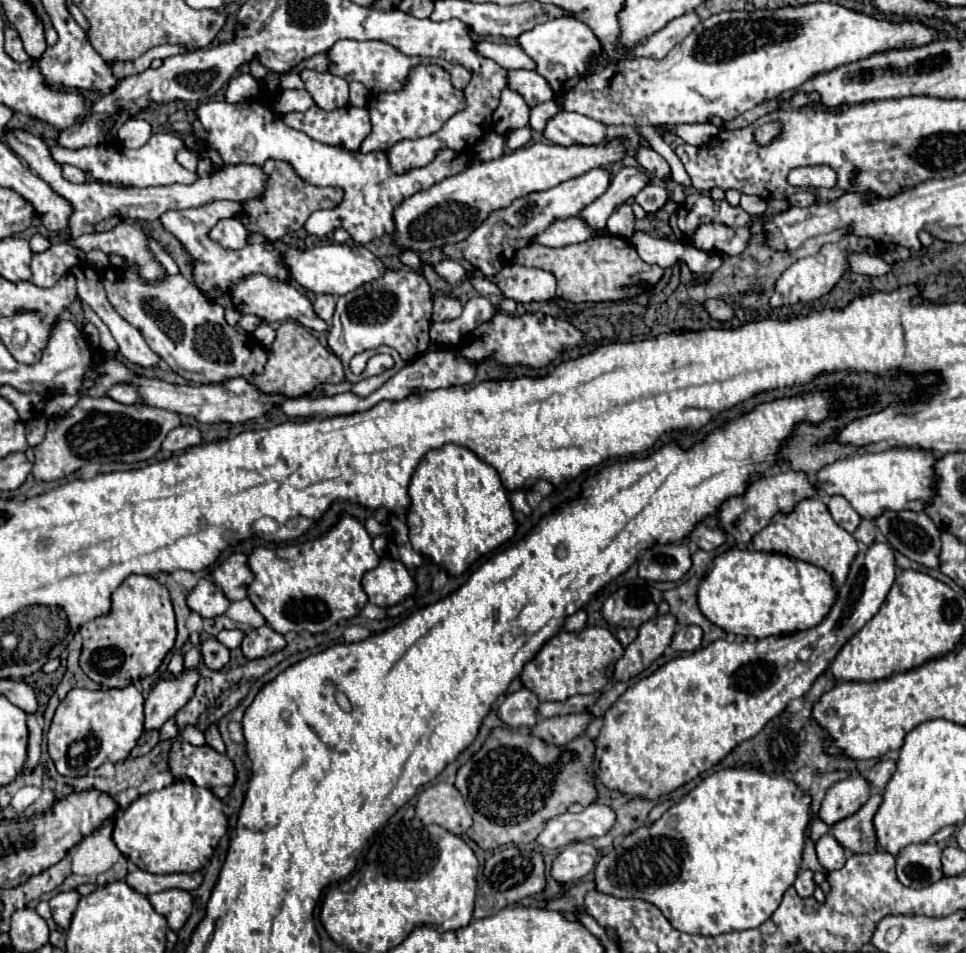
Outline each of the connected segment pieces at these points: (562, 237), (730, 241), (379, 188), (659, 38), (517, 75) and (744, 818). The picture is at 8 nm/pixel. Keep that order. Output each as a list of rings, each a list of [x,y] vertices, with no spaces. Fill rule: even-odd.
[[[572,216],[572,218],[566,218],[566,220],[556,220],[548,230],[544,230],[534,240],[542,246],[560,248],[560,246],[568,246],[568,244],[586,242],[586,240],[594,238],[596,234],[608,234],[608,230],[596,232],[588,224],[584,224],[580,218]]]
[[[702,224],[694,232],[694,246],[704,252],[720,252],[724,256],[740,254],[750,240],[750,228],[728,228],[724,224]]]
[[[206,102],[194,110],[202,128],[206,130],[206,144],[218,152],[224,164],[264,164],[268,158],[288,162],[294,172],[312,186],[338,186],[344,190],[344,200],[334,210],[316,210],[306,220],[308,234],[326,236],[336,228],[344,228],[354,242],[368,244],[384,234],[394,234],[394,208],[416,192],[428,190],[430,186],[454,176],[472,164],[470,150],[438,150],[434,162],[410,168],[406,174],[394,174],[390,170],[388,152],[362,154],[340,146],[330,146],[312,140],[304,132],[286,126],[270,106],[262,102]]]
[[[694,12],[674,18],[662,30],[658,30],[650,38],[646,38],[646,44],[640,44],[638,48],[634,48],[628,54],[628,58],[634,58],[634,56],[652,56],[656,60],[664,58],[678,42],[682,42],[696,28],[698,22],[700,22],[700,18]]]
[[[508,70],[506,80],[508,88],[522,94],[522,98],[530,108],[554,98],[554,92],[550,90],[548,82],[534,70]]]
[[[746,764],[744,768],[718,770],[712,776],[708,776],[706,780],[702,780],[702,784],[698,784],[690,794],[686,794],[678,804],[668,808],[660,816],[660,820],[652,822],[650,826],[640,826],[632,834],[626,834],[620,840],[616,840],[612,850],[602,854],[602,858],[598,858],[598,862],[594,866],[594,884],[596,884],[594,888],[598,892],[610,894],[614,898],[640,898],[644,902],[650,902],[650,904],[658,906],[658,910],[668,918],[668,922],[676,930],[688,932],[688,934],[716,936],[716,934],[734,932],[734,930],[758,928],[766,918],[772,916],[772,912],[778,908],[778,904],[782,900],[782,894],[794,884],[794,878],[796,878],[800,862],[802,862],[804,830],[808,826],[808,820],[810,820],[810,796],[806,794],[802,798],[794,798],[794,792],[796,792],[796,784],[792,780],[788,780],[782,774],[768,774],[756,764]]]

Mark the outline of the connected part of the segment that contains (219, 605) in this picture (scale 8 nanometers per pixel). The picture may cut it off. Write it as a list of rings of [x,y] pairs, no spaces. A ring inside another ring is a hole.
[[[202,578],[198,586],[188,594],[188,606],[190,610],[198,612],[202,618],[214,618],[226,612],[230,600],[212,580]]]

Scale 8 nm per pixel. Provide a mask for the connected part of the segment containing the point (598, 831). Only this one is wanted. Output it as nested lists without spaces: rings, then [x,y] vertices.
[[[590,804],[580,814],[564,812],[552,818],[538,836],[538,844],[544,848],[562,848],[570,842],[604,836],[616,822],[616,814],[610,806]]]

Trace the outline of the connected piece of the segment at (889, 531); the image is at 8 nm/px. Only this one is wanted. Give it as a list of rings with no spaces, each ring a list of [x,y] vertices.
[[[884,510],[876,518],[876,526],[894,550],[918,564],[938,568],[940,528],[924,512]]]

